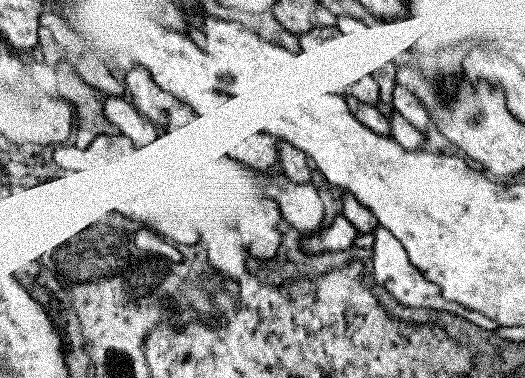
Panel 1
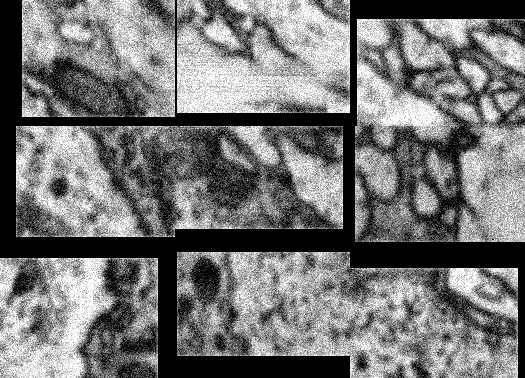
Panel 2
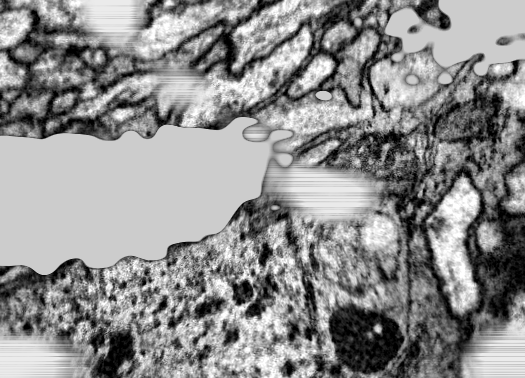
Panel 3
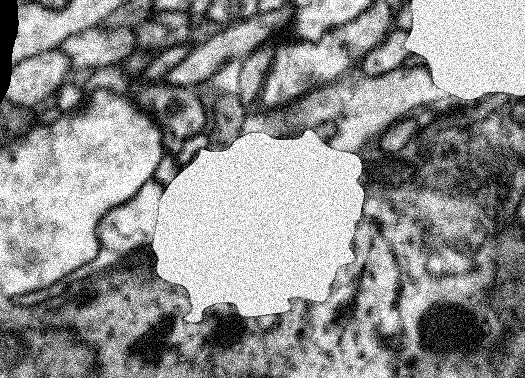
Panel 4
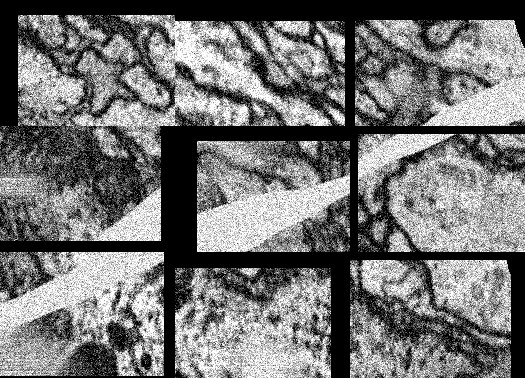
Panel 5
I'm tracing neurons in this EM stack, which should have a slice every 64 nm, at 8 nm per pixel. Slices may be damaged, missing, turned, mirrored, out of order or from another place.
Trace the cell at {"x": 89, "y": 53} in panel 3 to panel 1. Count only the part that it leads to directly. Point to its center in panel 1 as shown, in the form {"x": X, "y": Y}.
{"x": 488, "y": 132}

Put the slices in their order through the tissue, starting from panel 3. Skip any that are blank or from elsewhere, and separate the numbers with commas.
3, 4, 5, 2, 1

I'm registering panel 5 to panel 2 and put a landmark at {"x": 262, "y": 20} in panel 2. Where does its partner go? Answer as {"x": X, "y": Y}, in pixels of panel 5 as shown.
{"x": 157, "y": 24}

